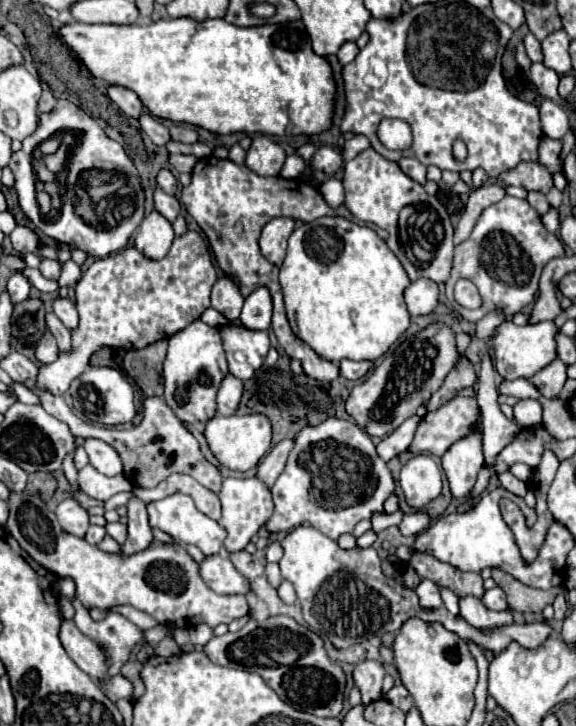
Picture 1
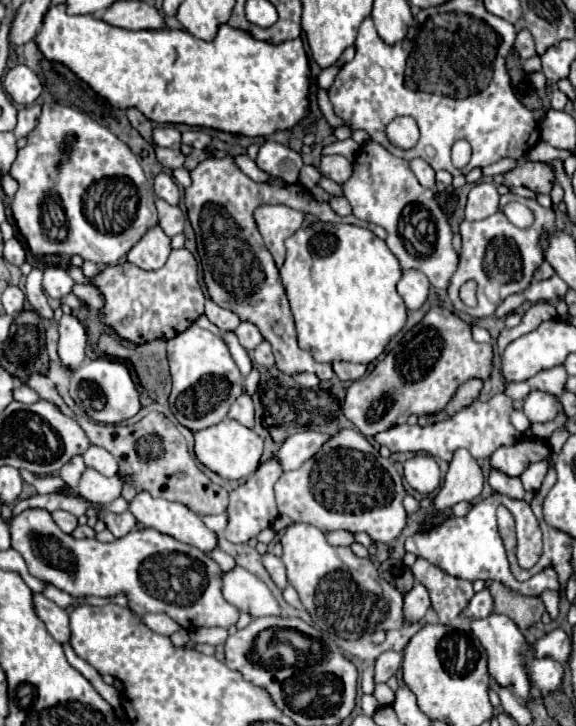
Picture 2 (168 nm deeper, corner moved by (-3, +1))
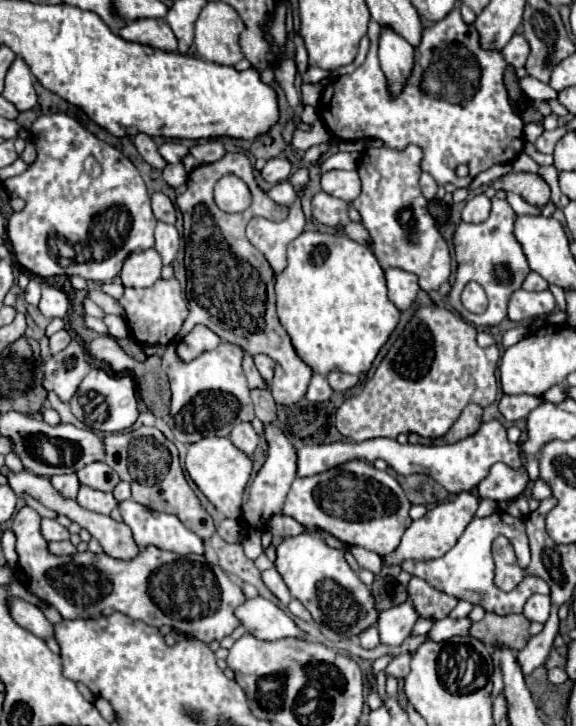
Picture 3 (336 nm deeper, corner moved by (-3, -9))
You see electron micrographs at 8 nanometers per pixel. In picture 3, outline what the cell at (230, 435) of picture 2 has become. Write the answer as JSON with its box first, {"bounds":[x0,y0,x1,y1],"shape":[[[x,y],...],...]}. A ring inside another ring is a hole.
{"bounds":[186,438,252,518],"shape":[[[202,438],[196,444],[190,444],[188,454],[186,454],[186,470],[196,482],[196,486],[204,492],[204,496],[216,506],[216,510],[226,516],[226,518],[238,518],[240,516],[240,506],[242,506],[242,496],[244,488],[250,480],[252,472],[252,458],[246,456],[240,448],[234,448],[230,438]]]}

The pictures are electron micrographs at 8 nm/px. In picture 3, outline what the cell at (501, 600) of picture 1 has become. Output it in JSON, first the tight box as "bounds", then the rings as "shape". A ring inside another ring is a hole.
{"bounds":[428,616,474,642],"shape":[[[468,616],[462,618],[462,620],[444,618],[440,622],[434,622],[432,630],[428,632],[428,638],[434,640],[434,642],[444,642],[444,640],[450,640],[452,636],[468,636],[472,624],[474,622]]]}

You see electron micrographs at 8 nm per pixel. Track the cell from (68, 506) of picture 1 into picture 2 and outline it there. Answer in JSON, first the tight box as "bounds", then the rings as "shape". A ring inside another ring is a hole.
{"bounds":[52,510,78,534],"shape":[[[56,510],[56,512],[52,512],[52,518],[54,518],[54,522],[58,524],[58,528],[60,528],[62,532],[66,532],[66,534],[70,534],[70,532],[78,526],[76,516],[72,516],[70,512],[64,512],[64,510]]]}

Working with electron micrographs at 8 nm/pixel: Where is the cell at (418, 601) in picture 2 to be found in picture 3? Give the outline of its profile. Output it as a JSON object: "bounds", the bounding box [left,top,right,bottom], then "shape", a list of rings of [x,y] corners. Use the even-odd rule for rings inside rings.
{"bounds":[378,600,420,646],"shape":[[[410,600],[382,612],[378,620],[380,642],[390,646],[400,646],[410,636],[418,618],[420,616],[418,612],[414,612],[414,604],[410,604]]]}

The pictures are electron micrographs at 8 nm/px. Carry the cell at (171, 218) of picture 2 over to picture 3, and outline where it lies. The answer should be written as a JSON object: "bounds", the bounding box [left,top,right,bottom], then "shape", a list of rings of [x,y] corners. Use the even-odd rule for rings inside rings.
{"bounds":[154,222,180,264],"shape":[[[158,222],[156,224],[156,244],[154,248],[160,252],[162,262],[170,264],[176,258],[176,252],[180,248],[180,234],[174,224]]]}

